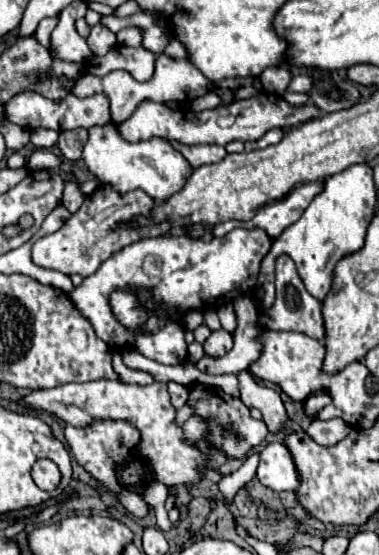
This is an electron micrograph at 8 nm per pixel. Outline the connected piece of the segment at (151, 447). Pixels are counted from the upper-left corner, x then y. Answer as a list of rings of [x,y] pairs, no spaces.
[[[94,380],[84,384],[64,384],[50,390],[34,390],[24,396],[22,402],[32,406],[34,410],[54,414],[56,418],[76,428],[90,426],[98,420],[126,420],[128,424],[136,426],[136,430],[140,430],[140,446],[136,446],[136,454],[148,464],[152,476],[158,482],[172,486],[200,480],[198,468],[206,464],[206,454],[196,446],[188,446],[180,438],[182,430],[174,424],[176,410],[170,404],[166,384],[154,382],[150,386],[136,386],[122,384],[118,380]]]

